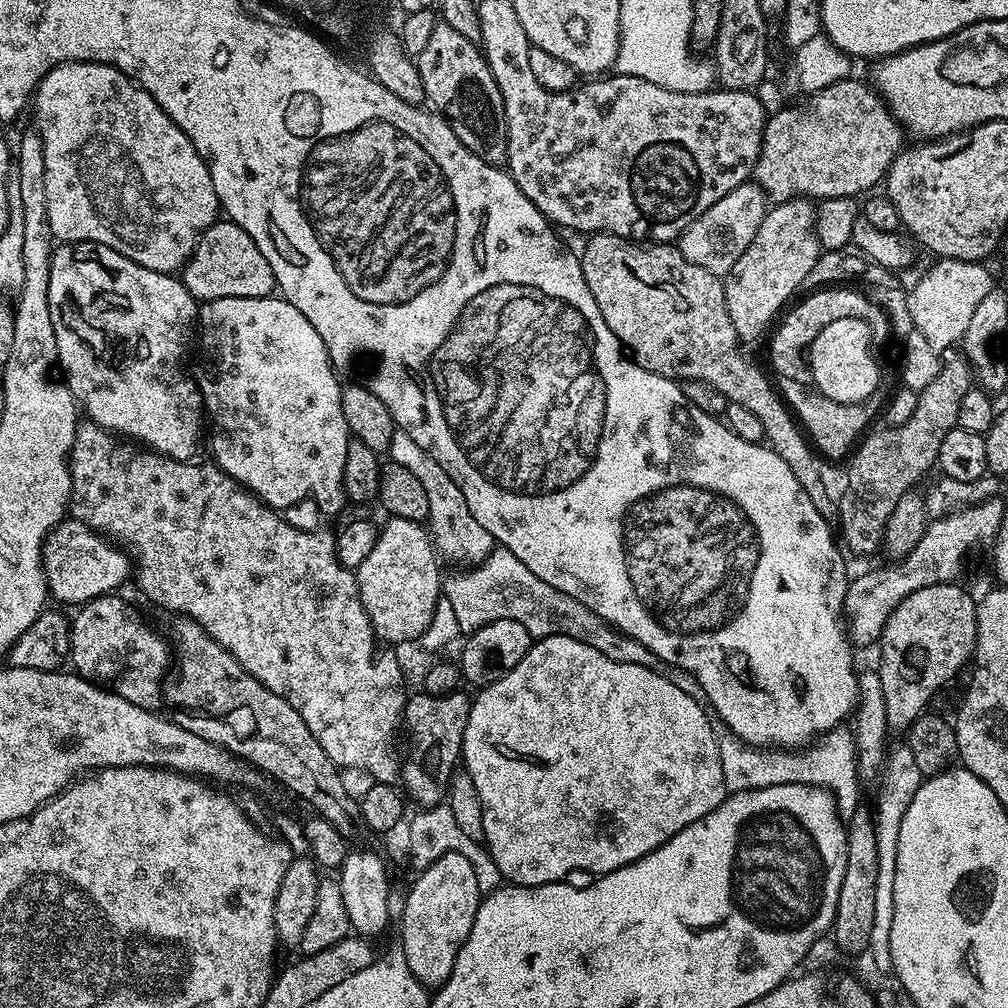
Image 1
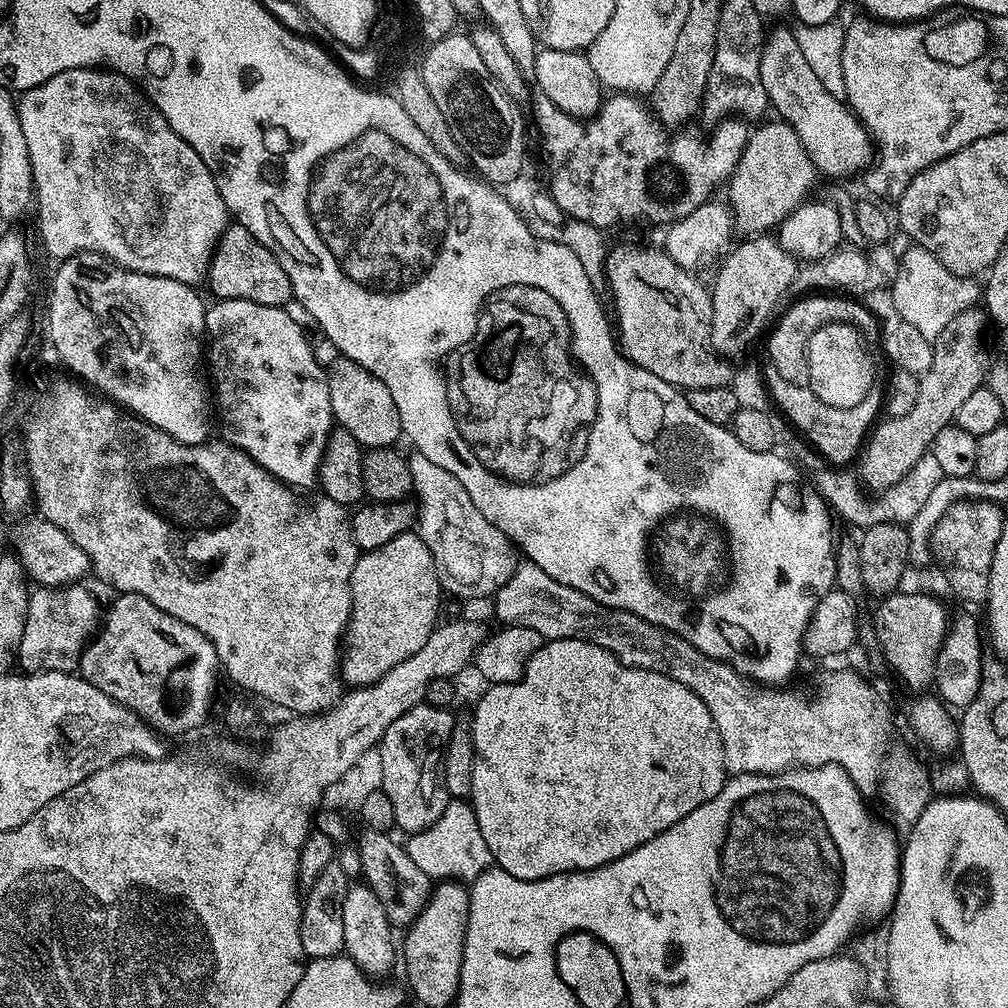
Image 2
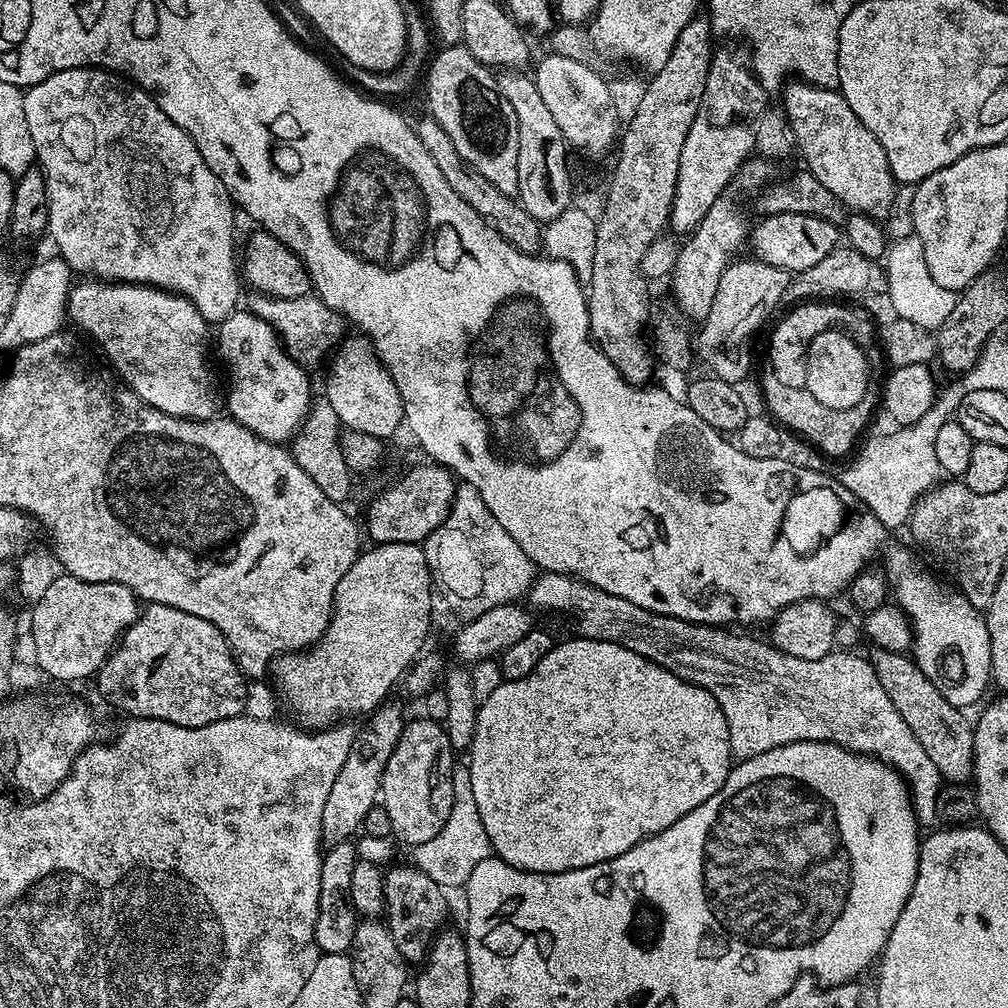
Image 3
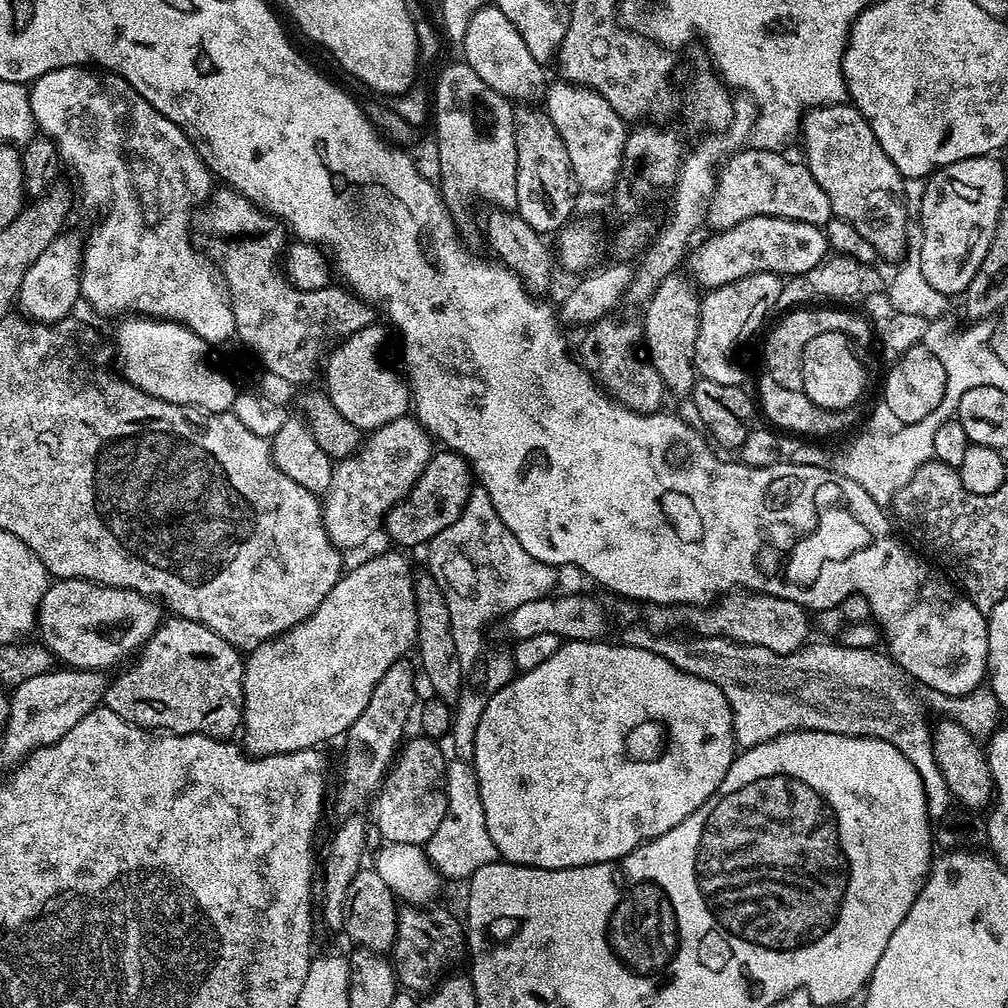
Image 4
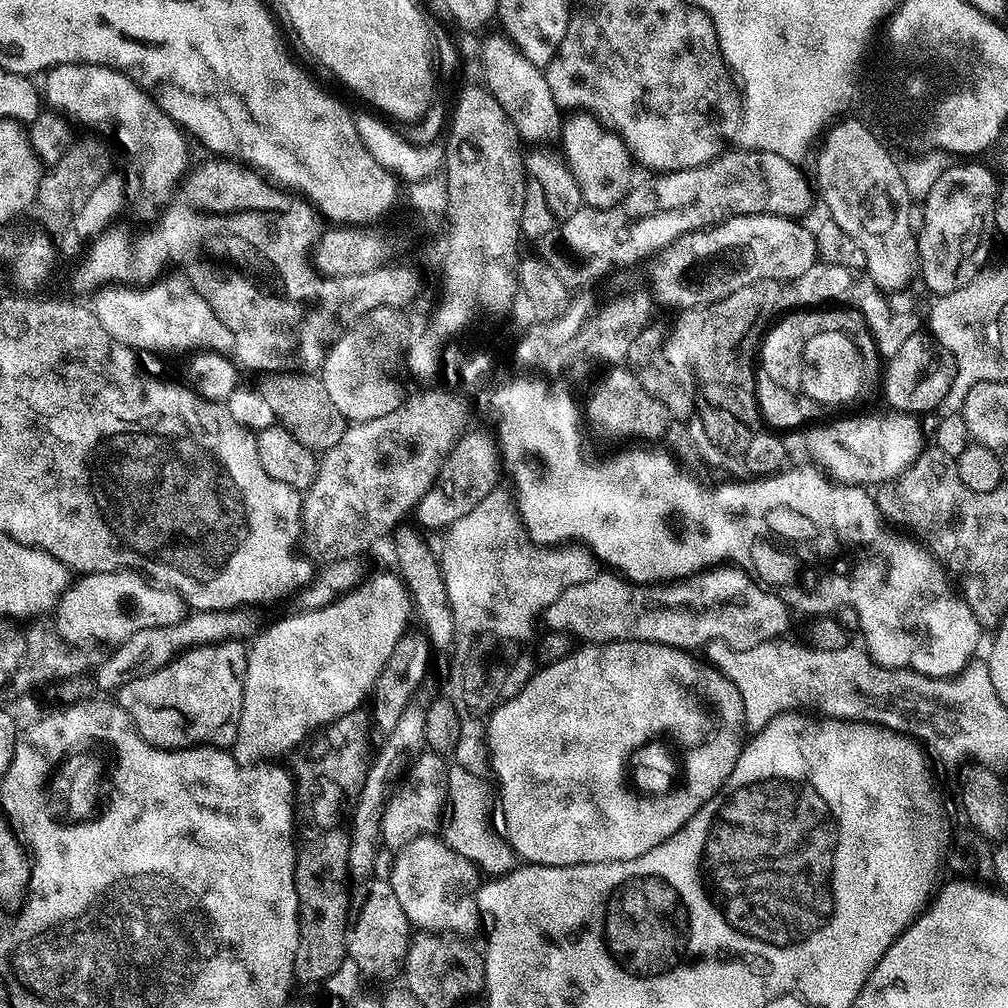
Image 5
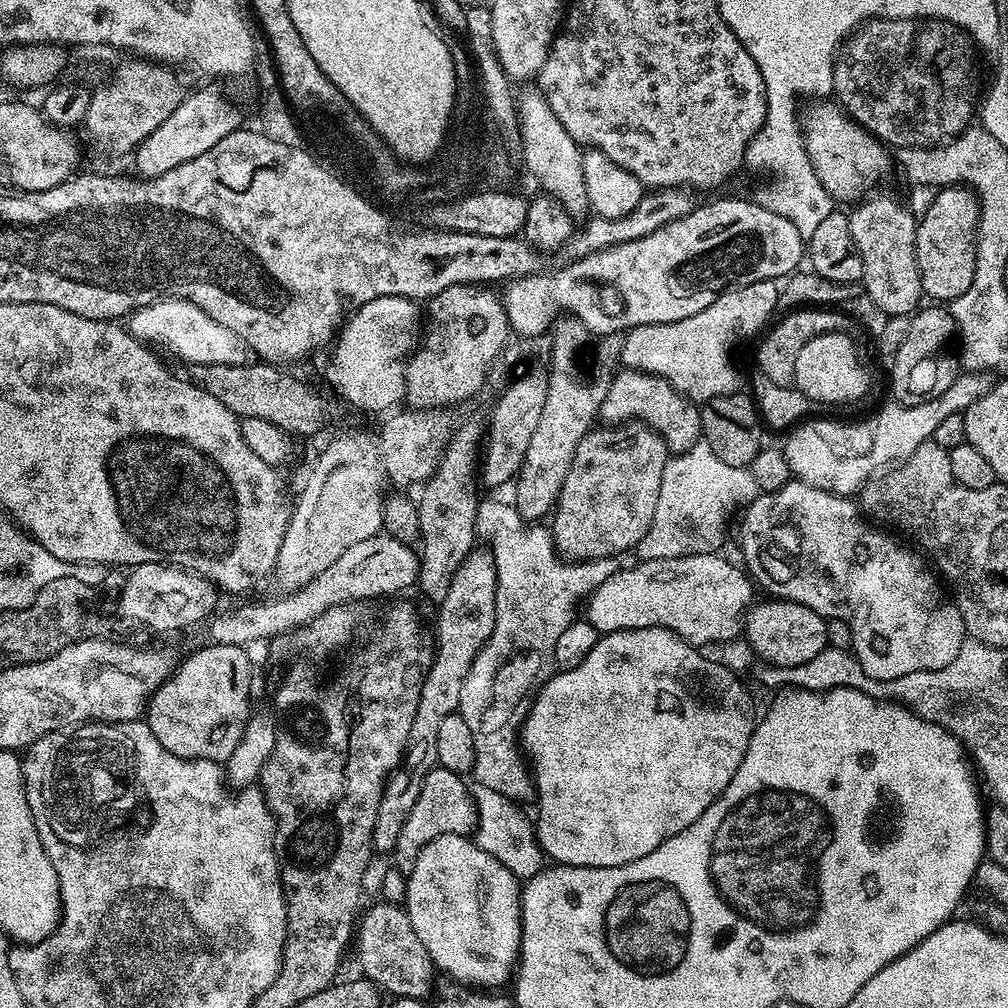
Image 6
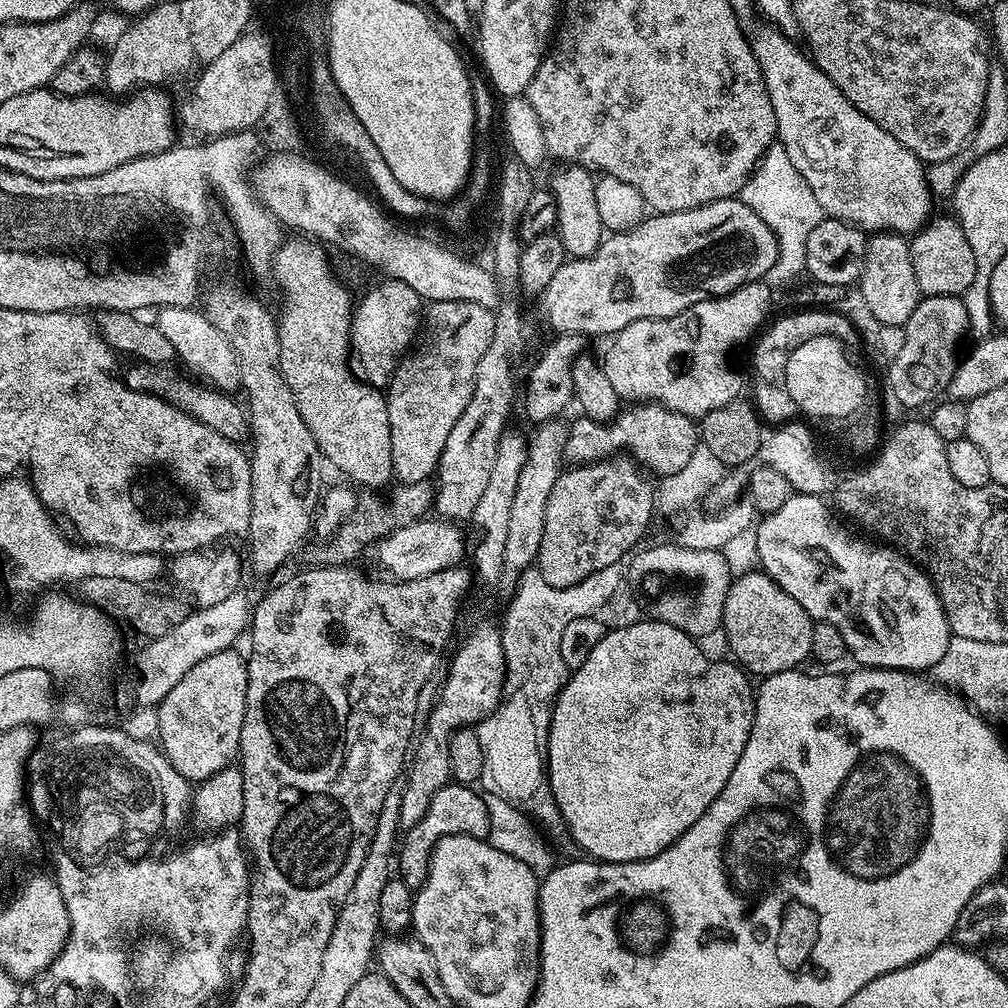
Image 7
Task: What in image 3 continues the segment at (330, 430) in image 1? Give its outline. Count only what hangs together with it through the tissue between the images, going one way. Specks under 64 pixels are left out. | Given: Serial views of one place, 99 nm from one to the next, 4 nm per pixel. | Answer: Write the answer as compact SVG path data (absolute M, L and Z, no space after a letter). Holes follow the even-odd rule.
M232 312L220 321L218 331L216 340L228 371L227 415L271 444L291 441L314 403L309 373L285 350L280 335L252 312Z

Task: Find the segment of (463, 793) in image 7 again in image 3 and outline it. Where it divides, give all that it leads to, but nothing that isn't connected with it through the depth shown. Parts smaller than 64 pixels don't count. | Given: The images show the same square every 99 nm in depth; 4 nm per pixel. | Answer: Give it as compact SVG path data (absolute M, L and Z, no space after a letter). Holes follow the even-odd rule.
M427 718L419 719L409 719L405 723L400 741L386 762L379 795L386 814L390 814L392 836L410 846L430 842L446 825L451 803L454 802L454 790L451 788L454 751L445 725Z

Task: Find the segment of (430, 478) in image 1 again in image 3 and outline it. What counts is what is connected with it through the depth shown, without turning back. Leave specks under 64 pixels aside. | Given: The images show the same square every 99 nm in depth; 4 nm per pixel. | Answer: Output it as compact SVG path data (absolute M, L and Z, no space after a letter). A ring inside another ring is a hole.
M466 483L457 487L448 517L423 541L422 547L439 595L440 592L444 595L445 602L465 623L477 620L486 614L486 610L494 610L494 606L527 597L538 575L538 569L526 550L502 530L502 522L490 514L478 490Z

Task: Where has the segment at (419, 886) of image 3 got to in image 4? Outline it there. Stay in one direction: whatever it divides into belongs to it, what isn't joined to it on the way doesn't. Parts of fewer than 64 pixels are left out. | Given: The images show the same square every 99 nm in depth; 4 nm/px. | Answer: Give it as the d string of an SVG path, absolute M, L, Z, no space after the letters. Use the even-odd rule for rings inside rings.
M404 906L396 913L396 942L390 949L390 959L396 970L396 979L409 993L427 994L436 987L442 974L449 971L448 963L465 947L466 932L444 908L436 906Z

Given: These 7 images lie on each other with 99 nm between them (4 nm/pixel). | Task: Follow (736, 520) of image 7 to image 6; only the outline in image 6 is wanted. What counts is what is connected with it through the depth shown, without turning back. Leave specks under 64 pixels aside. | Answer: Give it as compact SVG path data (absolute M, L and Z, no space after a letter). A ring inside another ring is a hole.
M701 440L690 451L669 457L662 472L651 530L634 549L637 559L657 560L719 551L732 514L745 509L759 495L761 490L749 467L727 466L714 454L710 444Z

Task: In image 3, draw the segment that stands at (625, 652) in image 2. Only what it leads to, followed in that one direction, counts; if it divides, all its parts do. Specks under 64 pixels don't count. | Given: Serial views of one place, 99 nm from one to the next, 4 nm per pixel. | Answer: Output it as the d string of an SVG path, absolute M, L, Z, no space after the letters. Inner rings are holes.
M541 571L533 580L526 600L537 613L569 612L576 619L576 628L580 631L577 633L583 639L626 646L626 650L634 650L634 654L642 654L658 666L670 670L678 678L714 694L718 706L722 706L722 714L726 714L731 750L737 759L748 759L765 753L766 750L798 741L822 741L842 745L844 749L860 755L874 756L891 765L909 787L917 823L924 828L937 825L935 822L940 818L937 800L944 781L938 773L938 766L931 761L913 730L894 707L894 702L886 690L883 690L871 659L839 650L834 650L821 659L794 658L778 651L771 643L762 643L748 636L734 634L732 632L735 631L725 630L720 626L691 624L673 616L659 616L650 610L642 610L642 606L634 606L634 602L626 598L606 594L593 584L586 584L574 576L563 576L561 572Z

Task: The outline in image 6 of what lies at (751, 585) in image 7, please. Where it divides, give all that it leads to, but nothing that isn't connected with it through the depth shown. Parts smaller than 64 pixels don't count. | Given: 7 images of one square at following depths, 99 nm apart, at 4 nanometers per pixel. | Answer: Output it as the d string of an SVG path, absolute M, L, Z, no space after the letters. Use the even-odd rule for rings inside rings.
M764 598L761 602L753 603L748 609L744 617L744 627L742 629L743 639L748 641L753 653L760 660L764 659L763 663L768 666L778 668L792 668L802 666L815 658L818 654L822 654L825 648L829 647L828 642L828 623L825 617L820 616L814 610L810 610L806 606L796 604L793 600L782 600L779 598Z

